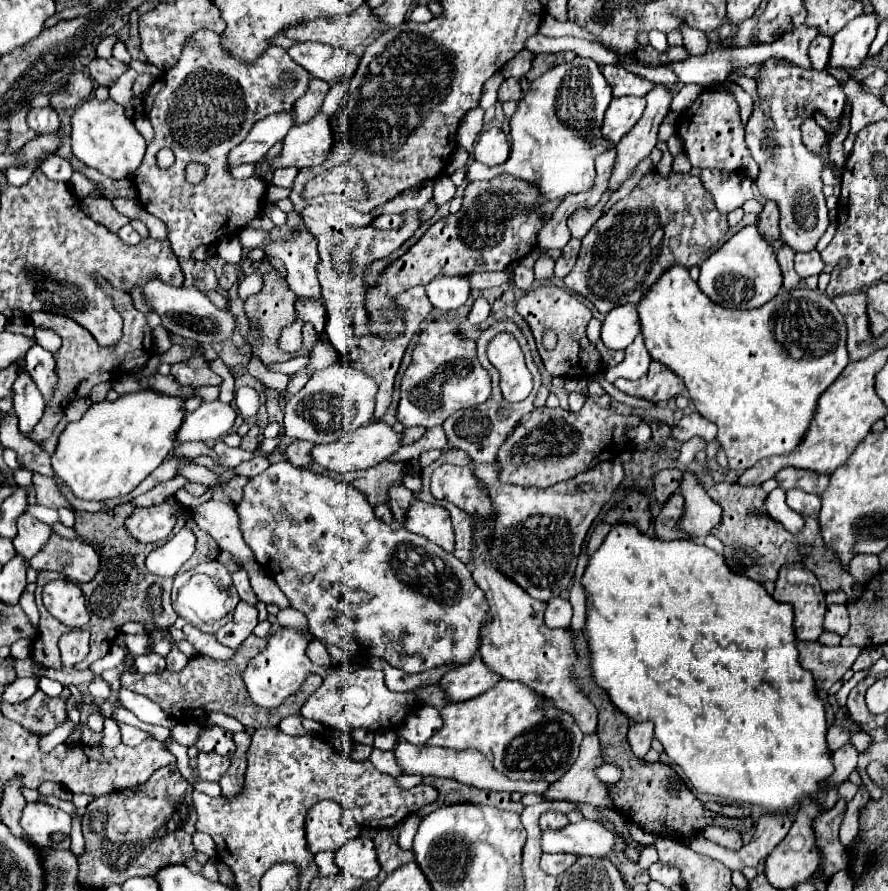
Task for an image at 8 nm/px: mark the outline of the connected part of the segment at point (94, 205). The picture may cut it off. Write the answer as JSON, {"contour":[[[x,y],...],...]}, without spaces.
{"contour":[[[87,196],[83,198],[79,204],[83,204],[83,212],[87,212],[87,216],[91,216],[91,220],[103,224],[109,232],[119,232],[119,228],[123,228],[125,224],[129,224],[129,218],[119,214],[109,198],[93,198]]]}

